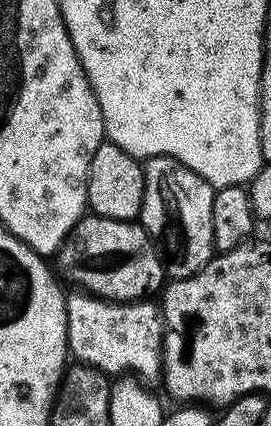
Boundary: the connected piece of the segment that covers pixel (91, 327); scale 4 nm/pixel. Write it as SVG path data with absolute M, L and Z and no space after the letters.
M85 291L71 292L66 299L69 356L107 375L133 375L143 383L157 382L162 376L162 315L150 301L106 301Z

